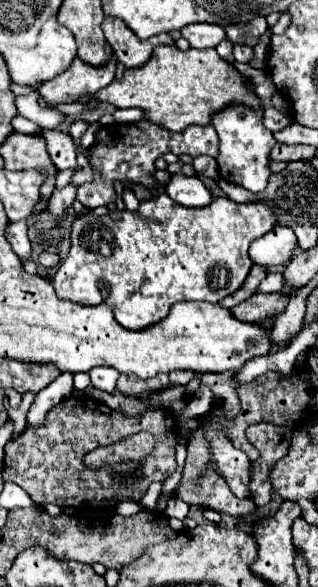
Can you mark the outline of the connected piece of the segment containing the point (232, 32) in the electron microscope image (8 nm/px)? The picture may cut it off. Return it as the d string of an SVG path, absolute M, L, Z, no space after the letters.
M259 17L259 19L253 19L251 23L235 23L231 27L225 27L227 31L227 39L233 41L233 43L243 43L243 45L249 45L249 47L255 47L261 39L261 35L269 29L265 17Z

